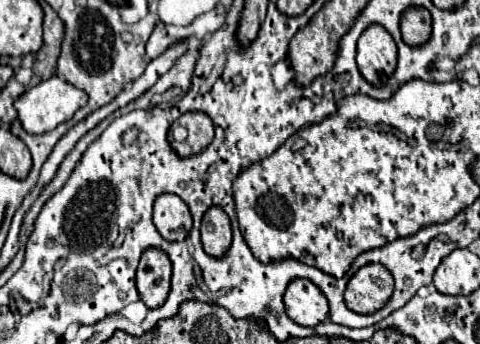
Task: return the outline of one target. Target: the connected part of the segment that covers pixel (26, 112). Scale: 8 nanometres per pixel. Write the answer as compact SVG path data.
M58 75L40 81L36 87L32 87L30 91L26 91L20 99L16 99L16 111L18 111L18 119L22 123L22 127L26 129L26 133L30 135L44 135L52 129L56 129L60 123L72 119L72 115L84 107L88 101L88 95L80 89L76 89L74 85L66 83L64 79L60 79Z

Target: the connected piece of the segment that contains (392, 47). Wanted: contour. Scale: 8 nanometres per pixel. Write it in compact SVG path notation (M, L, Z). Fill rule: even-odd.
M380 25L368 27L358 41L356 63L368 83L376 87L388 83L398 63L398 51L392 35Z

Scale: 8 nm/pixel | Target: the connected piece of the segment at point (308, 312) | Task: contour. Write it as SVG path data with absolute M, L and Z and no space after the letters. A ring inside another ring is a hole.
M294 279L284 293L286 313L304 327L316 327L330 315L326 295L308 279Z

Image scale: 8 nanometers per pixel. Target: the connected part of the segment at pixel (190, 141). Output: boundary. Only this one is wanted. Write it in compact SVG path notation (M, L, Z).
M184 113L178 123L182 127L188 129L188 137L184 141L176 141L172 135L168 135L168 141L172 145L172 149L180 155L180 157L192 157L202 153L214 139L214 125L210 121L210 117L206 113Z

